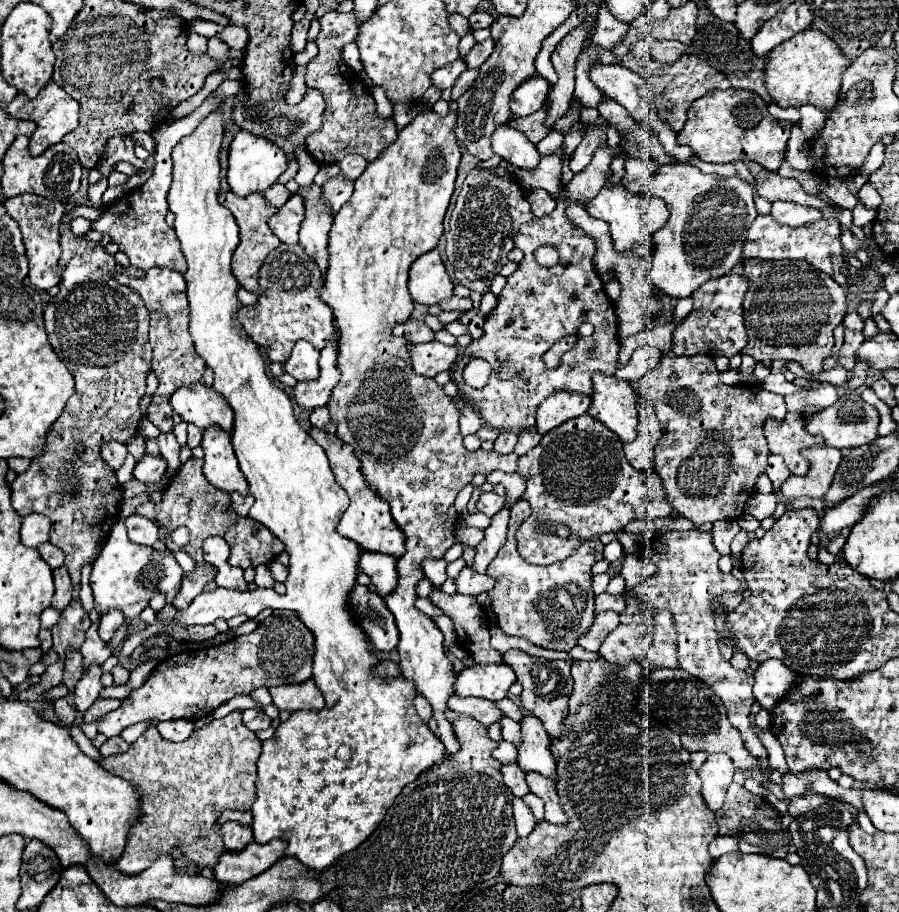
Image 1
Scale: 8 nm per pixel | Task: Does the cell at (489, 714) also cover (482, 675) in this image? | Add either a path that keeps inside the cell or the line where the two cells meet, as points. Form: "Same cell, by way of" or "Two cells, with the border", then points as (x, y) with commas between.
Two cells, with the border (455, 693), (457, 694), (457, 696), (462, 696), (463, 698), (477, 697), (487, 699), (490, 701), (495, 701), (497, 703)

